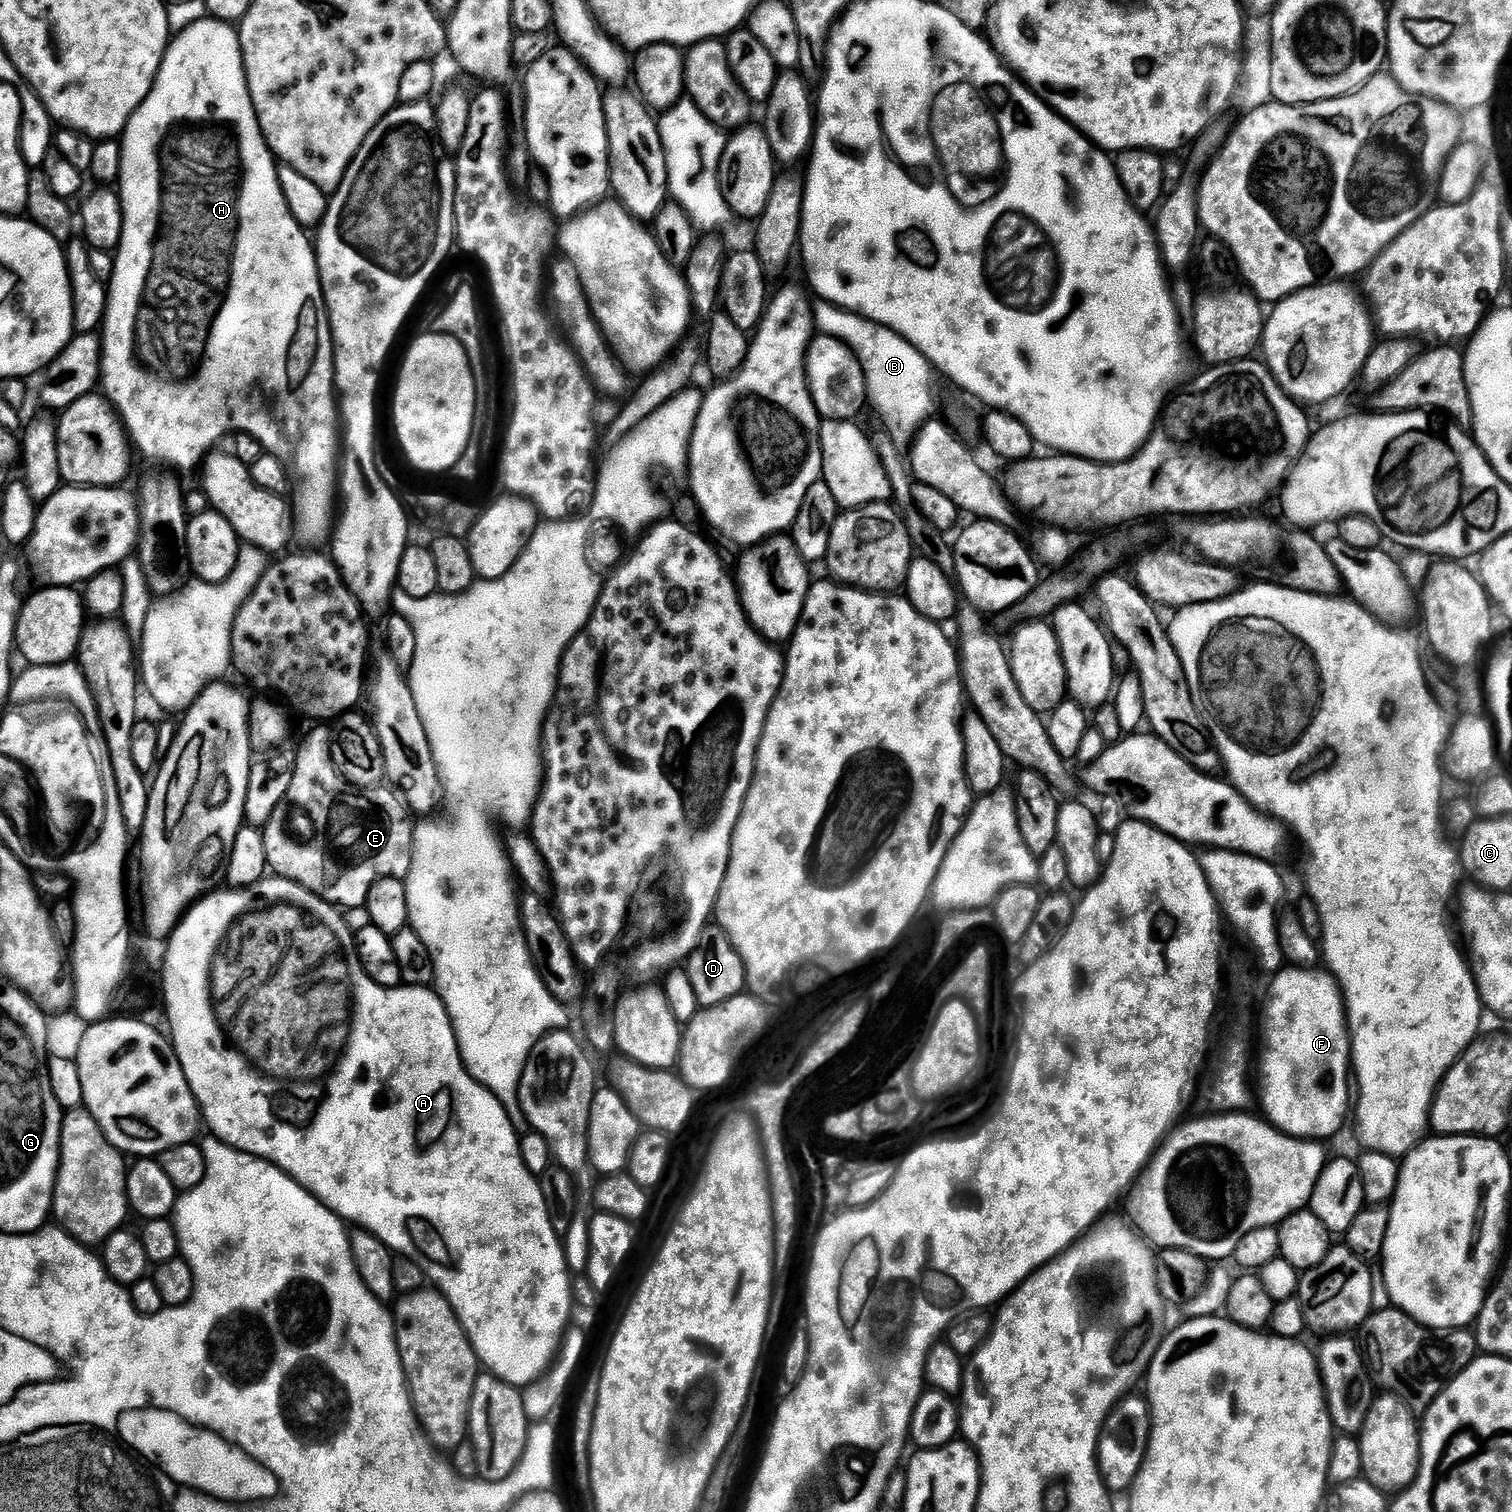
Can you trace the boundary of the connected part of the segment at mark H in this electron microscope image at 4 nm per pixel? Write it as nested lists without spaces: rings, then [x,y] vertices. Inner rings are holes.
[[[205,18],[194,22],[186,30],[175,33],[174,39],[169,43],[167,52],[164,53],[164,60],[160,63],[160,69],[156,75],[154,86],[150,94],[138,106],[138,110],[128,120],[122,133],[122,143],[120,144],[120,179],[118,181],[118,195],[120,206],[124,215],[124,225],[122,226],[122,238],[120,246],[114,253],[114,263],[112,265],[112,279],[107,285],[108,290],[108,312],[104,315],[102,325],[102,392],[109,404],[116,409],[131,443],[140,447],[140,452],[144,456],[149,456],[152,460],[161,460],[164,464],[173,464],[176,468],[192,468],[199,463],[199,460],[212,449],[223,438],[227,432],[245,432],[248,436],[253,436],[261,444],[263,451],[276,459],[290,470],[290,476],[297,480],[296,484],[296,508],[294,504],[294,540],[300,544],[320,544],[329,539],[334,528],[334,512],[332,516],[332,499],[338,496],[338,400],[334,395],[334,385],[336,382],[336,362],[334,359],[334,345],[332,342],[332,330],[328,327],[328,313],[324,307],[324,291],[320,285],[320,267],[316,265],[316,249],[309,233],[300,227],[300,223],[290,214],[290,206],[286,206],[286,198],[282,194],[280,185],[280,174],[277,161],[274,159],[268,143],[264,141],[262,130],[258,126],[256,111],[250,98],[248,89],[248,79],[244,73],[244,59],[240,49],[240,33],[231,23],[217,20],[215,18]]]

